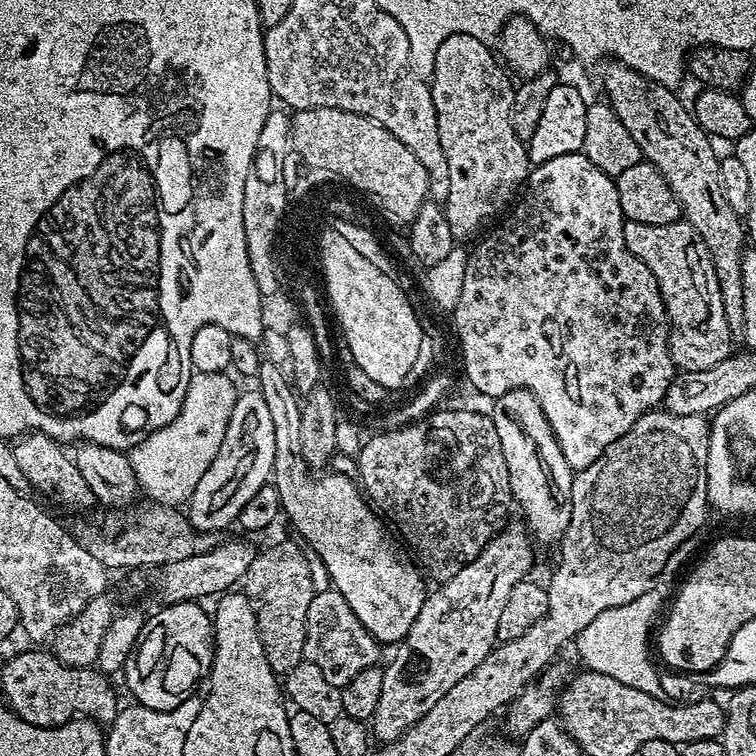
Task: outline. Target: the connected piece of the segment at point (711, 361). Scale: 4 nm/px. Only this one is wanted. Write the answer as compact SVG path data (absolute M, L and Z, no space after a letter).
M624 221L624 237L630 254L650 266L650 274L660 287L668 315L668 353L680 372L710 370L734 351L734 334L722 310L722 290L706 242L686 222L666 226L646 226L646 222Z

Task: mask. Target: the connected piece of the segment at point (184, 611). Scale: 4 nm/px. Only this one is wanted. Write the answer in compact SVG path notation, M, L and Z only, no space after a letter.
M196 602L187 604L169 604L161 607L161 612L149 615L144 622L144 629L136 643L136 649L130 654L126 666L122 669L122 677L132 691L131 698L137 705L149 707L154 711L170 711L179 706L184 699L193 695L196 683L203 681L212 667L214 651L214 620L211 615L203 612Z

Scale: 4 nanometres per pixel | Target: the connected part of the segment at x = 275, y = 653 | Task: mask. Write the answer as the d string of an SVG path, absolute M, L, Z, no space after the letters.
M295 539L292 540L272 544L269 548L261 547L242 579L242 591L252 603L256 615L266 662L270 662L277 674L294 670L294 666L304 659L306 610L310 610L314 595L312 568L304 557L305 549Z

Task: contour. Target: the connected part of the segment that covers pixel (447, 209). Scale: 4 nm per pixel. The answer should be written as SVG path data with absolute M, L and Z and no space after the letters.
M450 34L450 38L438 46L430 81L438 118L438 138L442 138L446 167L450 170L450 190L442 203L446 222L450 222L450 234L456 242L471 241L485 227L483 224L487 220L495 221L513 203L530 171L525 141L520 140L518 134L514 134L514 126L510 126L510 110L516 93L513 77L506 71L497 53L488 48L491 47L485 41L470 34Z

